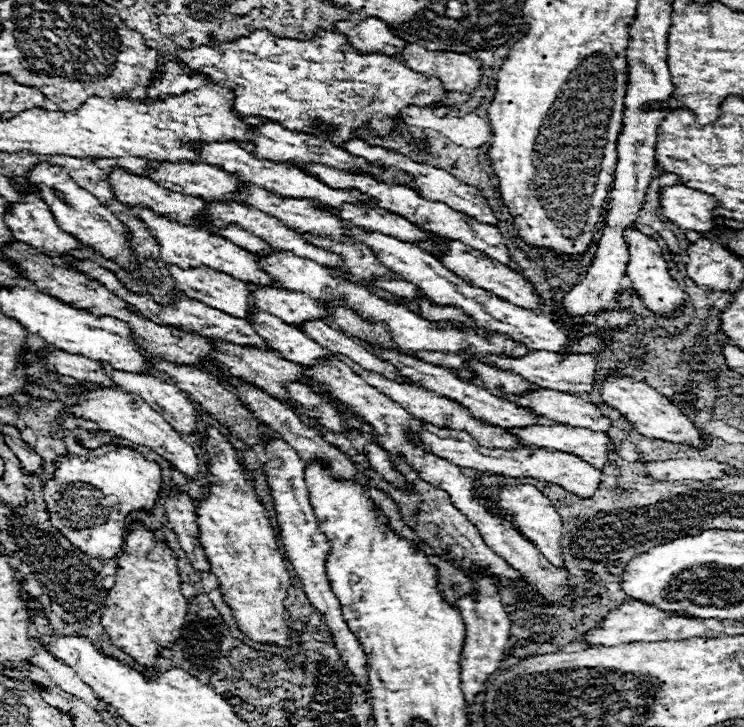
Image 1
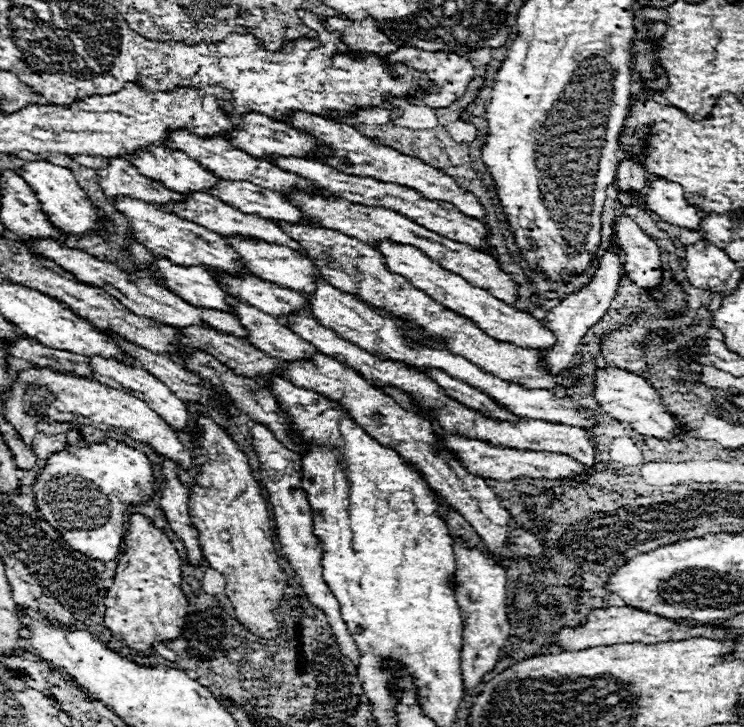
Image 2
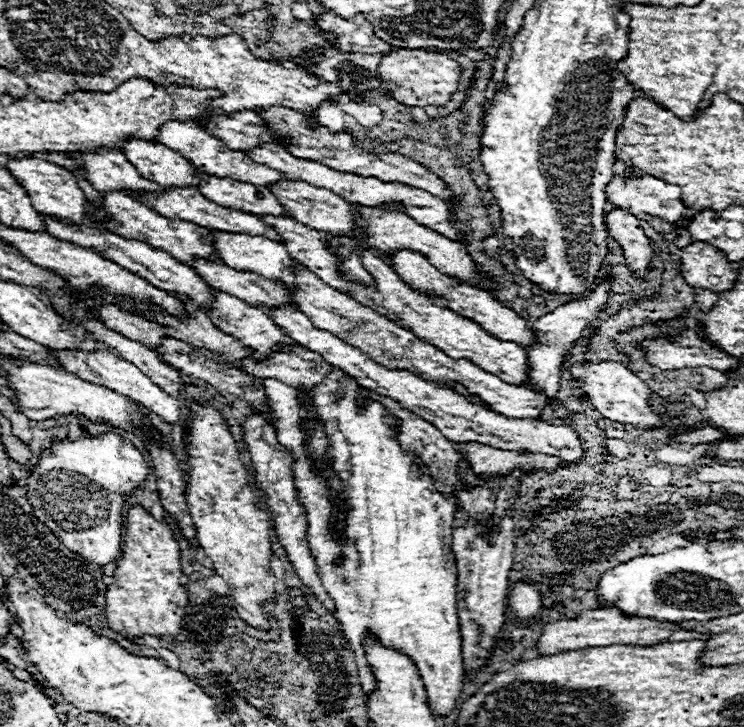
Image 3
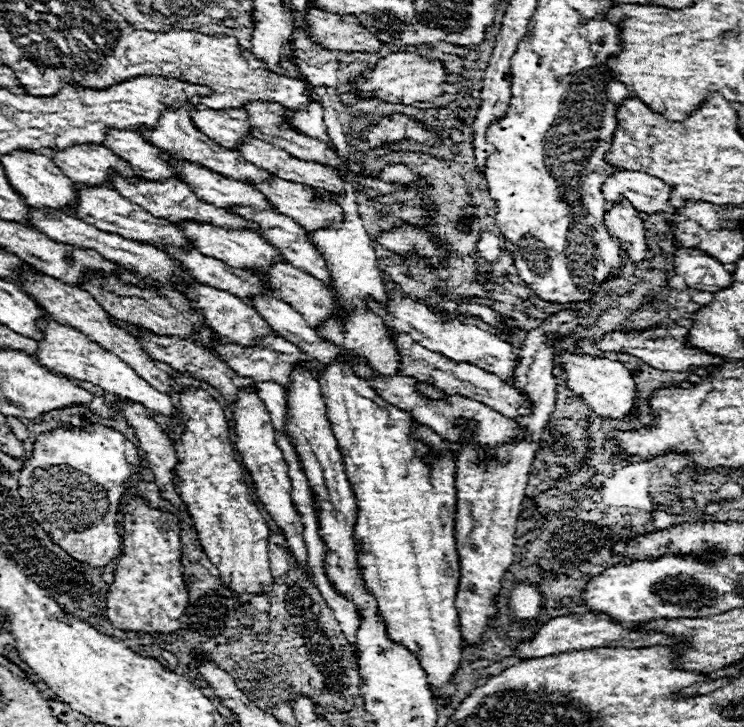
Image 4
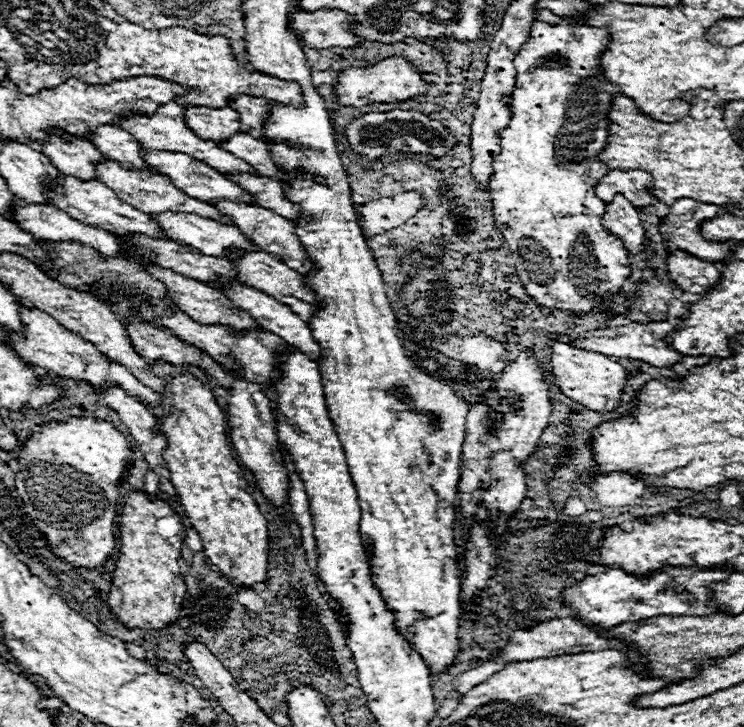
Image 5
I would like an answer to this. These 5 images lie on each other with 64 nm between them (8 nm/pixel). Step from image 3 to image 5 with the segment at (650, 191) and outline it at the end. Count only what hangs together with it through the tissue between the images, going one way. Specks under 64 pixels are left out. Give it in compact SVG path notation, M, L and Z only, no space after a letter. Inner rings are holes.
M610 170L600 184L596 186L596 194L608 202L612 200L612 196L622 194L626 196L632 206L636 208L650 208L654 206L656 198L648 192L650 188L654 188L654 180L648 172L642 170Z

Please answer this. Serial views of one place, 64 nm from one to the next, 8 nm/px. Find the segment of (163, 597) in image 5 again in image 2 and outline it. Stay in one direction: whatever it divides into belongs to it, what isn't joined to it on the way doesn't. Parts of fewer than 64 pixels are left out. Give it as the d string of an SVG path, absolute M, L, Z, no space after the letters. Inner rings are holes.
M132 514L122 540L114 584L104 598L104 626L122 640L132 654L150 656L154 642L168 642L180 636L188 600L180 588L180 556L168 536L154 528L142 514Z

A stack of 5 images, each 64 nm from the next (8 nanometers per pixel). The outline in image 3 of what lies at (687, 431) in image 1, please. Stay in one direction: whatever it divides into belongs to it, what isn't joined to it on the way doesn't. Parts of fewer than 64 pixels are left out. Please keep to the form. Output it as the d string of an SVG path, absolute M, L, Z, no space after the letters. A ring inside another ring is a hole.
M600 362L600 364L578 364L570 368L572 376L578 380L578 386L588 394L592 406L608 420L622 422L622 424L632 424L638 430L652 430L658 426L664 426L666 420L662 414L658 414L650 406L650 388L646 382L642 382L634 372L624 368L618 362Z

